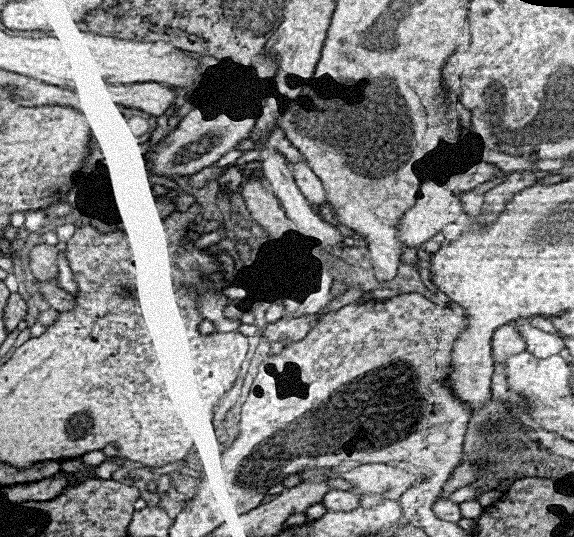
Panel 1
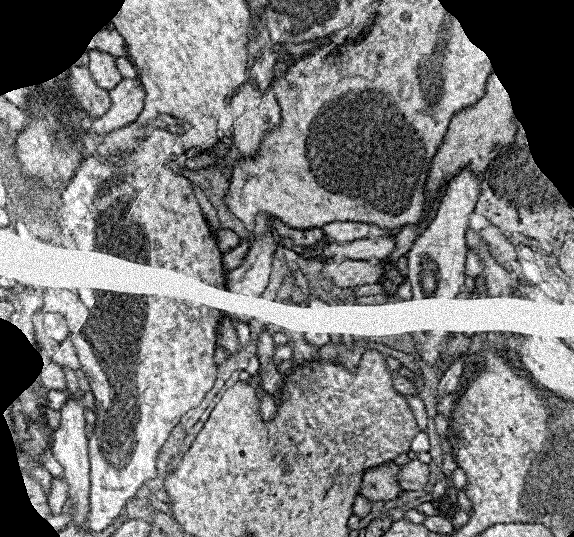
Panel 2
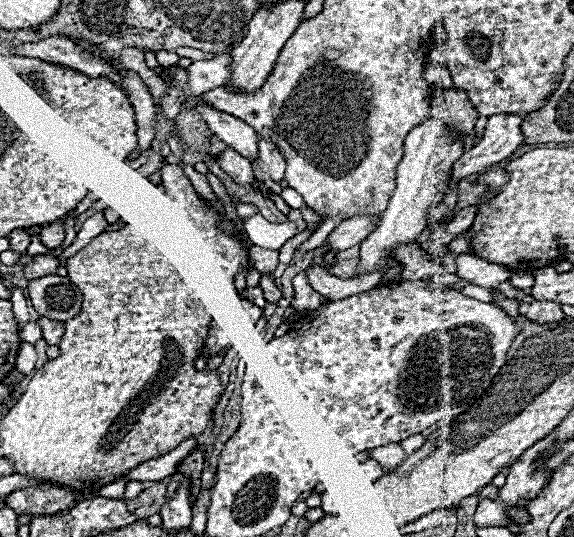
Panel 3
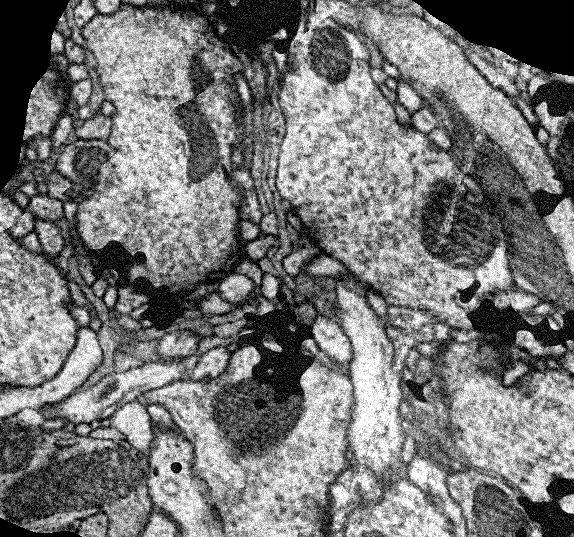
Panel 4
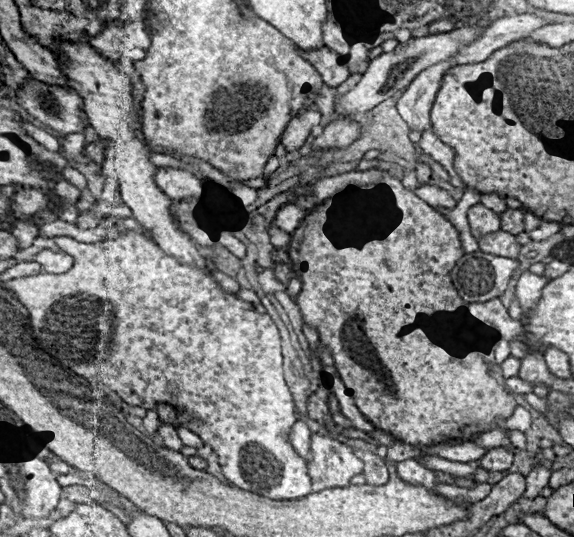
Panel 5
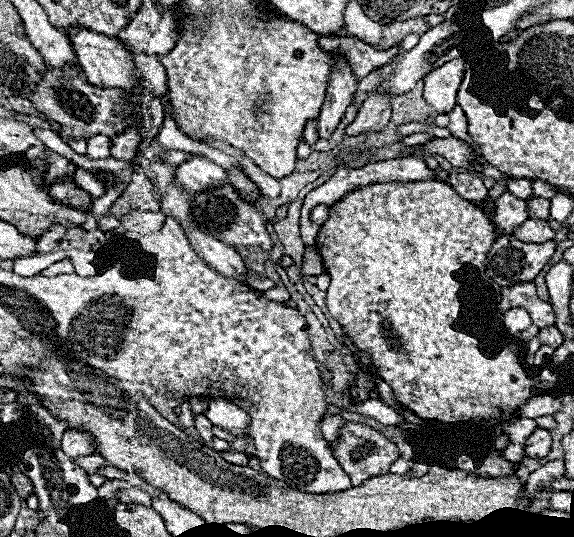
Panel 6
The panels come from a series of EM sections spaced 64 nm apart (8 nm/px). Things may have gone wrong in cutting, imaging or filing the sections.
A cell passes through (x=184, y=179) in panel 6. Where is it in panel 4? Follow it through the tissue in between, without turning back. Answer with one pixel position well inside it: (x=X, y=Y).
(x=332, y=339)

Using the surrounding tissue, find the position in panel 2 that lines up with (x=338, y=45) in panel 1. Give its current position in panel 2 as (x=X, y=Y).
(x=443, y=115)

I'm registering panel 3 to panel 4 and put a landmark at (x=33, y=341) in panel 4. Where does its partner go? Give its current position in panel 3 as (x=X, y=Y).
(x=92, y=115)

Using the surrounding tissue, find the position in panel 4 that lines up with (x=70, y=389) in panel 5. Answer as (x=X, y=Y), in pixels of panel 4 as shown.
(x=493, y=176)

